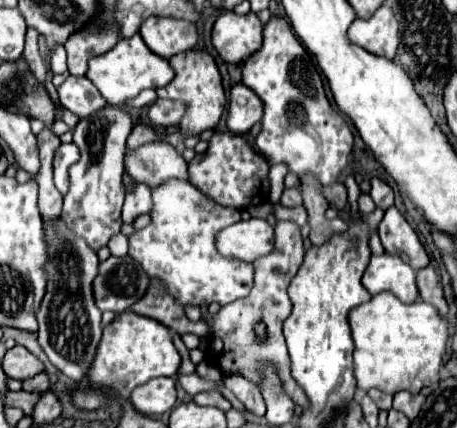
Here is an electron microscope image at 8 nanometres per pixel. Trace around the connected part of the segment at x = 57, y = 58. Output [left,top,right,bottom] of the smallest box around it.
[51,46,67,74]

